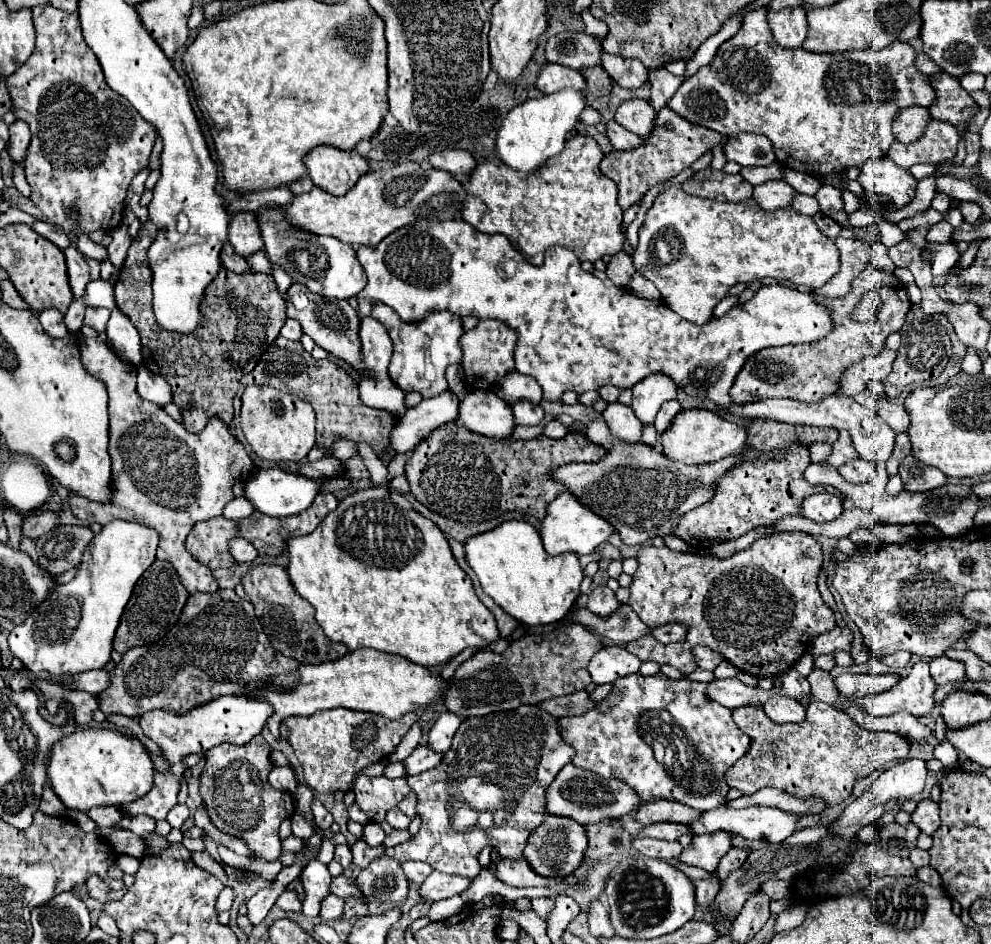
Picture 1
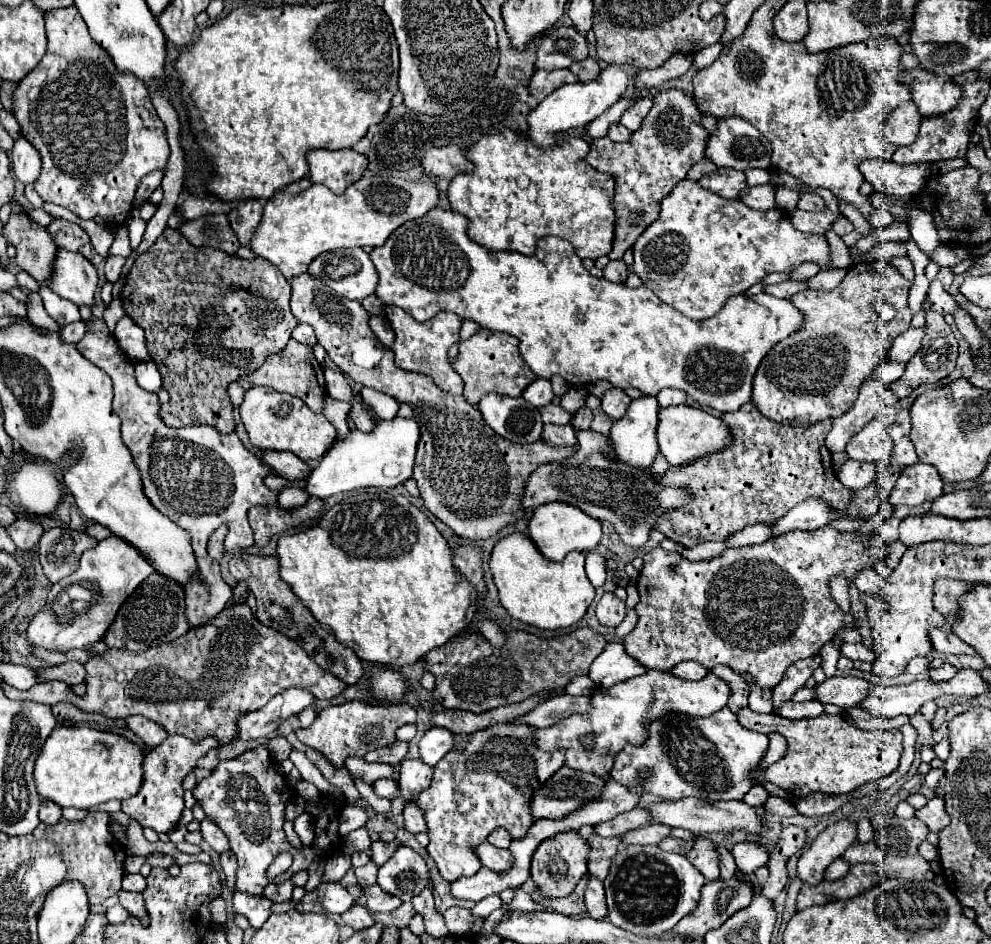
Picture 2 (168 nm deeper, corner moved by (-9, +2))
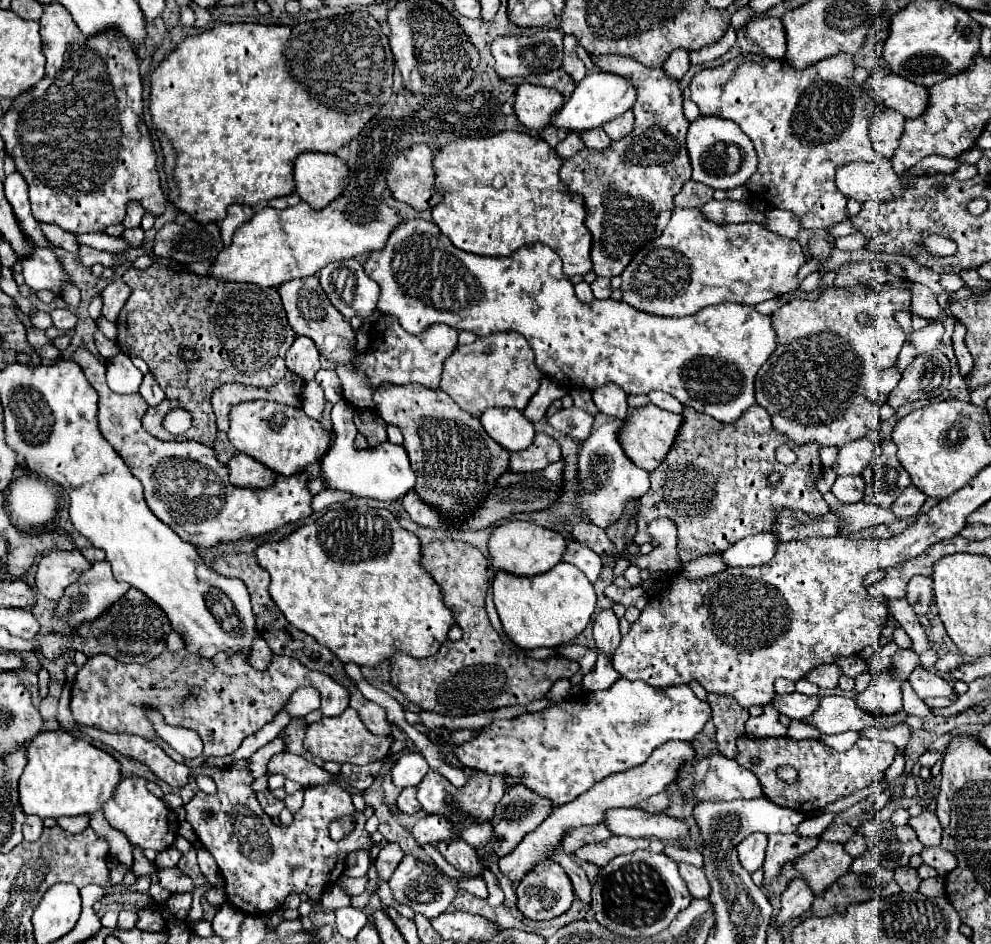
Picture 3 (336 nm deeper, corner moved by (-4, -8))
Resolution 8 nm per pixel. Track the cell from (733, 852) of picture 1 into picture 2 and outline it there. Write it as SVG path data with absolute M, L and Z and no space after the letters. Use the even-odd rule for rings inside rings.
M744 841L744 843L736 843L734 849L730 851L738 869L744 871L746 875L754 873L758 867L766 865L768 861L768 851L764 845L754 843L754 841Z

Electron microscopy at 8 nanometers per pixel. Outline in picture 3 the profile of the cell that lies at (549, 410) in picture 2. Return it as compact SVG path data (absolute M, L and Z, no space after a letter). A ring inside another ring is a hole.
M569 407L569 409L559 409L555 415L551 415L547 421L551 427L555 427L557 431L561 431L563 435L569 435L573 439L587 439L587 435L591 433L591 425L593 425L593 415L579 409L579 407Z

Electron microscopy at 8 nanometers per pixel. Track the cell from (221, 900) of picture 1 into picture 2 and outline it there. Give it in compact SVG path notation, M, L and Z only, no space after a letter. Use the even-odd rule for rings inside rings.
M218 897L218 899L214 899L214 901L210 903L210 911L212 911L212 921L214 921L216 925L226 923L226 901L224 901L222 897Z

